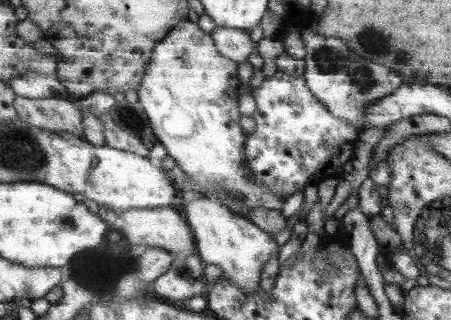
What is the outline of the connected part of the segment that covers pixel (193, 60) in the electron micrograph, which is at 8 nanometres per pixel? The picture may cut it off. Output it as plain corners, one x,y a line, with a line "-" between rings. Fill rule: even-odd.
194,17
180,21
156,48
152,63
146,71
144,81
138,89
139,100
150,119
152,130
179,166
177,172
185,173
196,185
204,187
207,194
214,186
222,185
228,193
238,195
247,208
281,211
284,197
274,196
274,192
258,186
252,180
251,168
246,164
246,143
249,134
242,130
240,112
241,79
239,63
226,58
218,51
212,33
200,28

